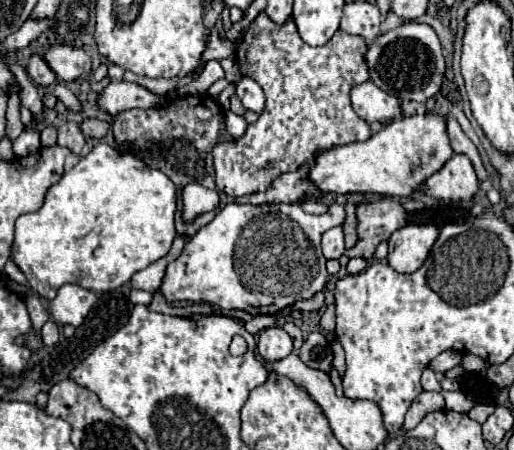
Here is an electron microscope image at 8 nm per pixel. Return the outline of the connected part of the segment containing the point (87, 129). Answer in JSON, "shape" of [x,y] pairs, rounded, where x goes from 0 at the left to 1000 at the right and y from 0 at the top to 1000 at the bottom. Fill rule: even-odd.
{"shape":[[[167,262],[156,271],[156,289],[167,307],[187,307],[187,311],[198,311],[210,293],[210,271],[202,267],[191,267],[191,262]]]}

